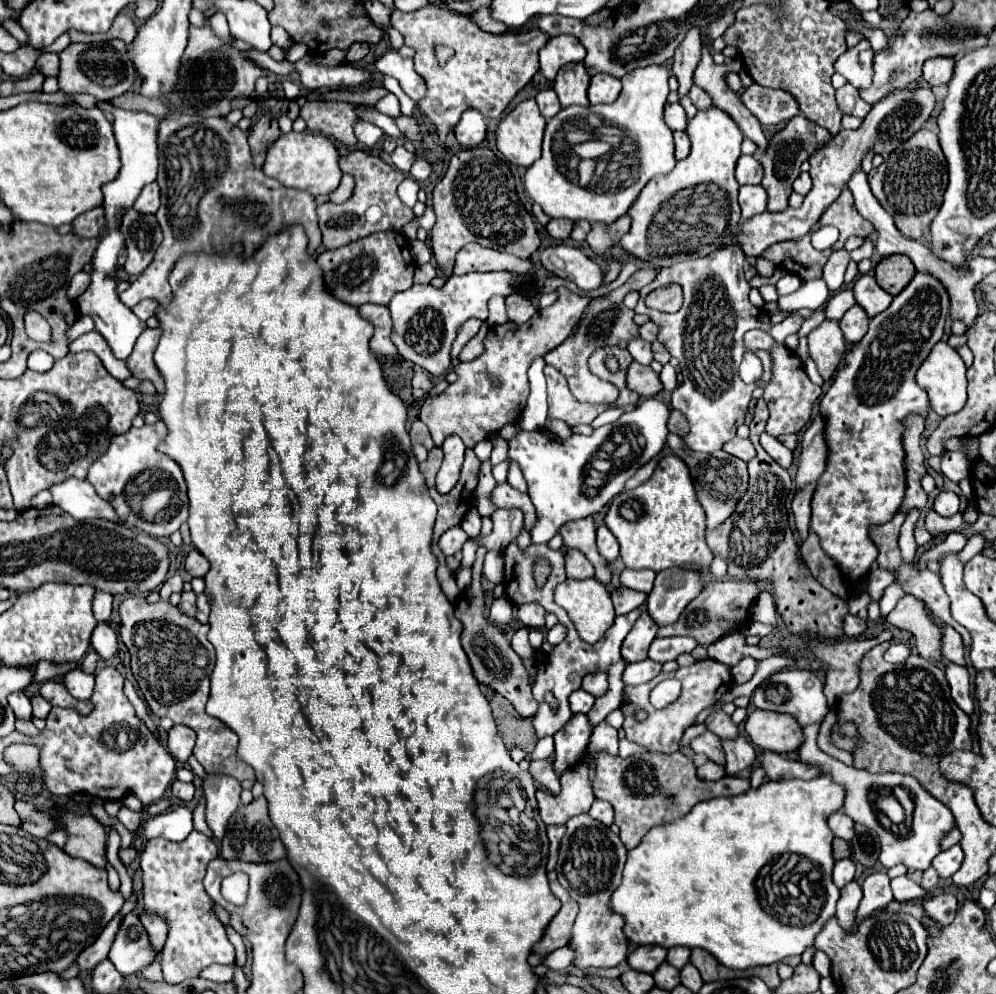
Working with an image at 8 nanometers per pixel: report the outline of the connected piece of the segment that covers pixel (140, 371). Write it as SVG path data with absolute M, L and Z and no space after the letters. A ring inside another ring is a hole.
M147 328L135 342L135 348L131 352L131 356L127 358L127 366L131 368L133 376L137 376L139 380L149 378L157 390L159 396L165 394L165 386L163 386L163 376L159 376L159 370L153 362L153 352L155 346L161 338L161 328Z

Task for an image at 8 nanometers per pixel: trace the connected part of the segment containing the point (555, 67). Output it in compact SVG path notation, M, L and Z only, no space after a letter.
M555 36L549 38L549 42L539 50L539 62L541 62L541 72L543 76L553 82L557 72L565 64L573 62L583 62L585 58L585 48L575 36Z

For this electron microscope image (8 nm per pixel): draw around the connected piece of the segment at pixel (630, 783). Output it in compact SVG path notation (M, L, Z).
M641 752L629 758L619 756L597 756L597 776L593 780L595 798L607 800L615 810L615 824L619 826L621 842L627 850L635 848L641 838L659 824L669 824L685 816L695 804L711 800L715 796L737 796L749 790L749 780L739 776L725 776L717 782L697 778L697 768L691 758L681 752L659 754Z

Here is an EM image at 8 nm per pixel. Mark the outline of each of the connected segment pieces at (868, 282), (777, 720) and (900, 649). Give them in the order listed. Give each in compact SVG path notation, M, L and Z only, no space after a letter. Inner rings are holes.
M865 274L865 276L859 276L853 284L853 294L855 294L855 300L857 304L873 318L877 316L879 312L887 310L893 296L883 292L879 288L879 284L875 282L875 278L871 274Z
M755 710L745 720L745 732L757 748L777 754L795 752L803 742L803 730L789 714Z
M901 642L899 644L891 644L891 648L885 652L885 660L897 664L897 662L905 662L909 658L909 654L911 654L909 646L905 646Z

